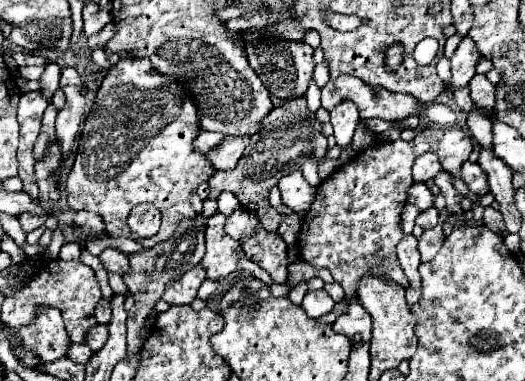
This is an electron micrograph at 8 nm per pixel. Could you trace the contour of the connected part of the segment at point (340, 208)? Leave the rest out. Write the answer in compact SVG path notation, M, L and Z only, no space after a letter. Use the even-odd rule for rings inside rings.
M429 127L411 141L397 139L391 143L375 143L355 161L333 171L333 175L317 187L317 197L303 219L303 231L299 235L301 257L311 265L329 269L343 287L345 297L355 297L359 279L365 275L385 277L407 287L395 247L403 239L401 209L407 199L407 189L411 187L411 165L427 151L437 153L443 169L459 179L461 165L473 151L473 141L467 131L455 127Z

